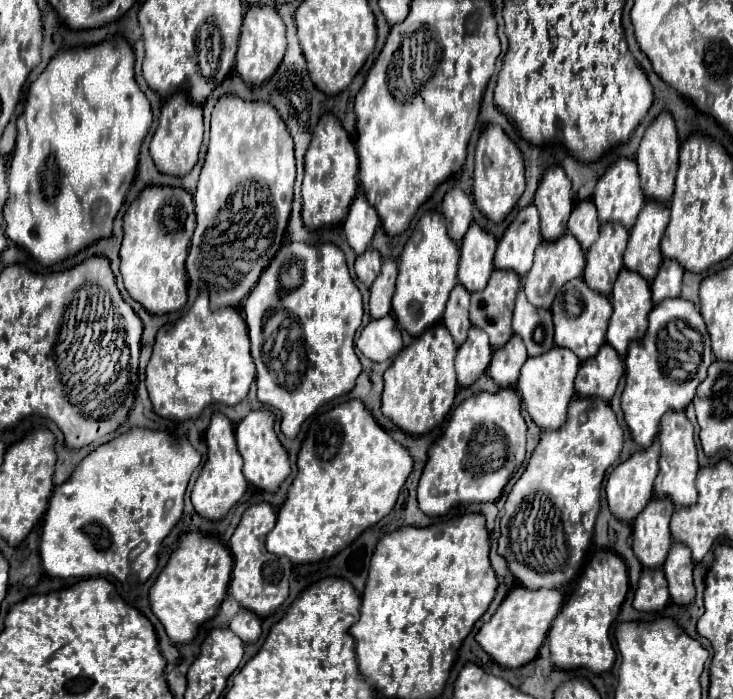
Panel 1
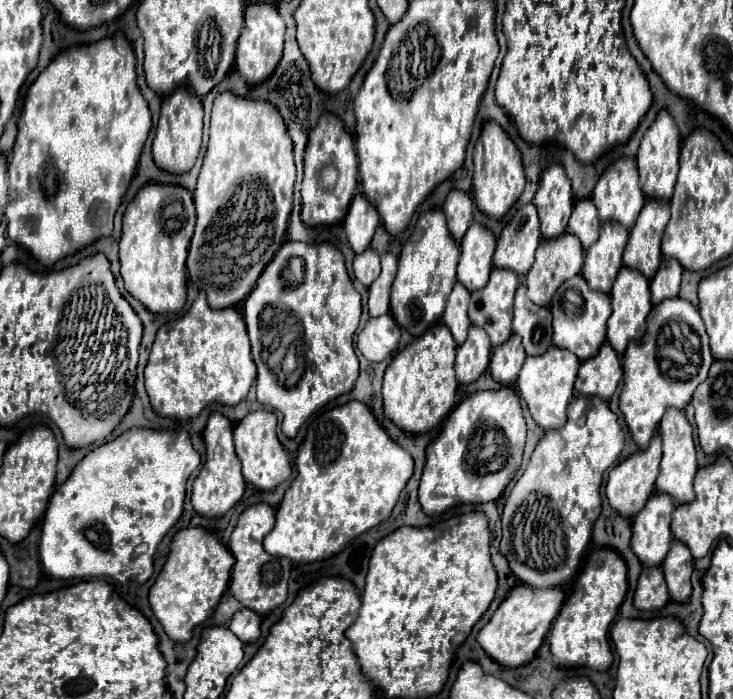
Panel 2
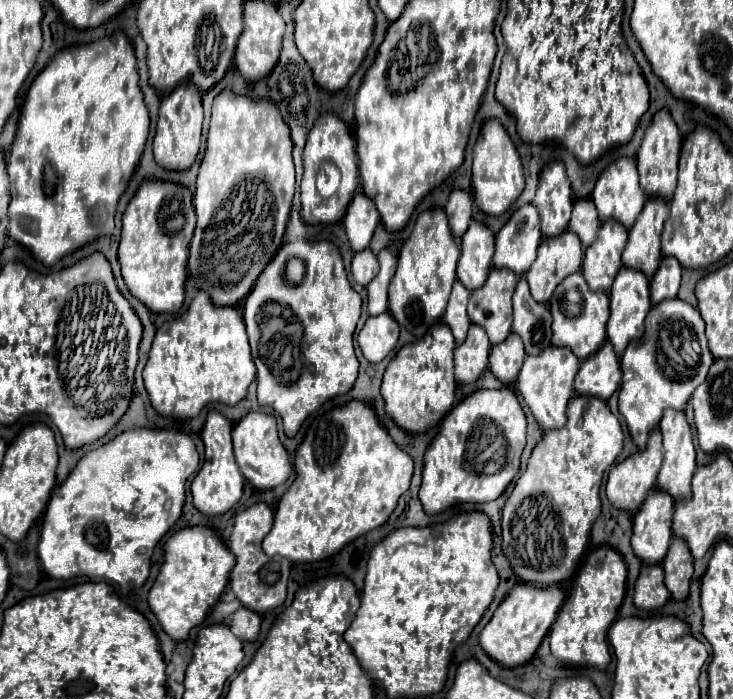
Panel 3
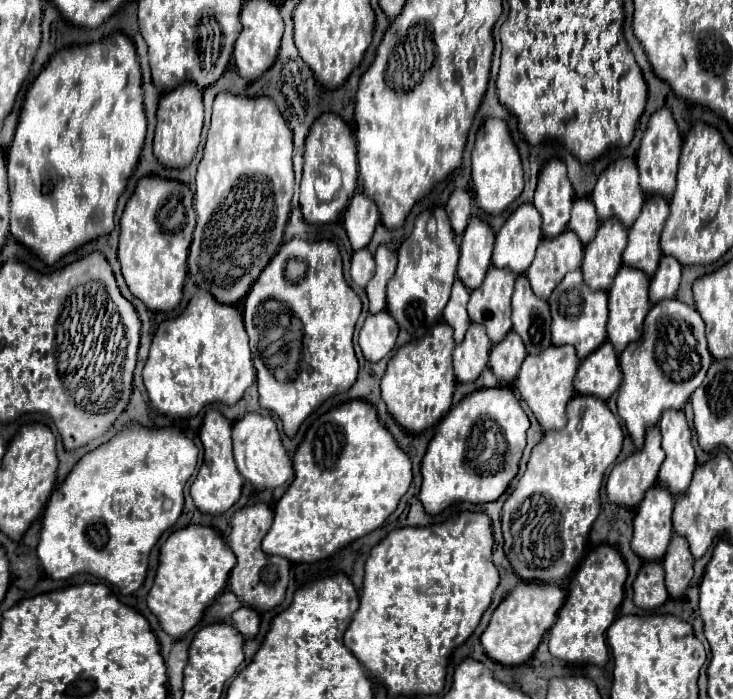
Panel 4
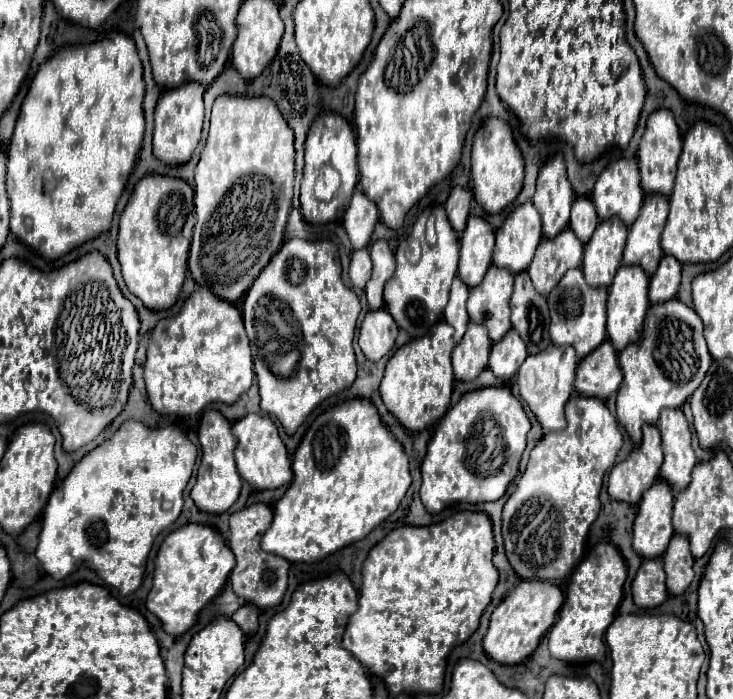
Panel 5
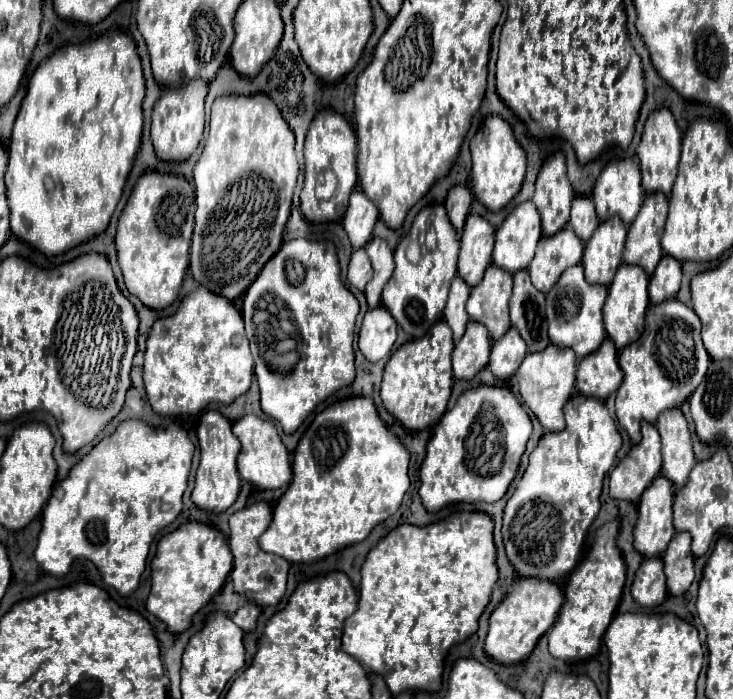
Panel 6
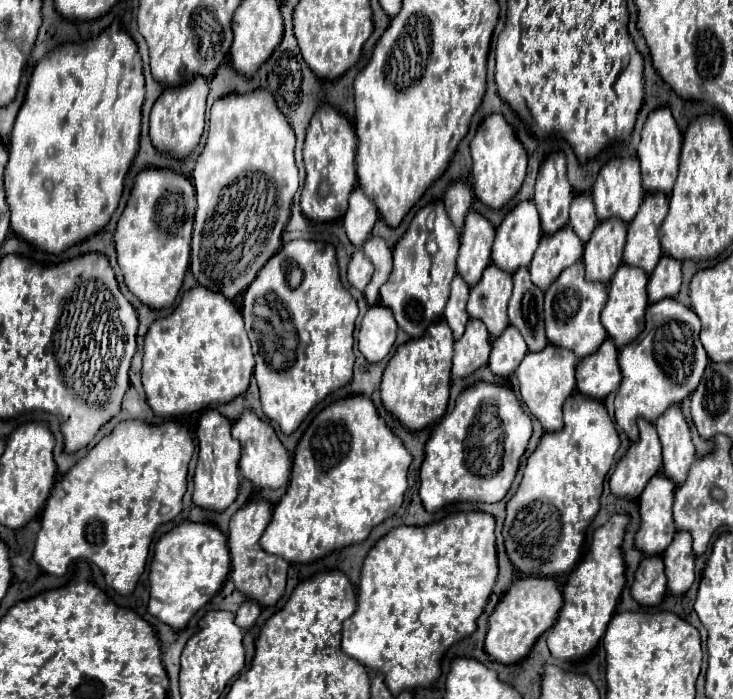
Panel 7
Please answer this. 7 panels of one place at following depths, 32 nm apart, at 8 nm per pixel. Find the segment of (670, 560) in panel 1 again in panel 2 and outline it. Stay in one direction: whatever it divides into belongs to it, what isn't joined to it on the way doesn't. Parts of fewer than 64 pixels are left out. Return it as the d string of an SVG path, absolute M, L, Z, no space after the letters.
M674 540L668 556L664 558L662 570L664 570L672 600L686 602L690 598L690 592L692 592L690 576L694 570L694 558L692 558L688 546L682 544L680 540Z

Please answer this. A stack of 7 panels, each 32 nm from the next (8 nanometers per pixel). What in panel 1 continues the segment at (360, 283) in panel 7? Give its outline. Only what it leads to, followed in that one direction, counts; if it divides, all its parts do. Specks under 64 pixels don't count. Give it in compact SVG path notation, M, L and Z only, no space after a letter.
M368 248L354 262L354 270L356 270L358 280L364 282L366 286L370 286L378 278L378 274L380 274L380 264L382 264L380 252L376 252L374 248Z

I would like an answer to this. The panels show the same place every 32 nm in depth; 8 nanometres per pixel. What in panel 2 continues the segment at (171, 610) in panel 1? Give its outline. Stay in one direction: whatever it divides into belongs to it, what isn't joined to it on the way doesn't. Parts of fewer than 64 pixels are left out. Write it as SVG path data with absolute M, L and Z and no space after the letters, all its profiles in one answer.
M184 528L170 542L170 552L154 586L150 588L150 608L164 632L174 642L188 642L194 626L202 624L218 606L228 588L234 556L206 528Z

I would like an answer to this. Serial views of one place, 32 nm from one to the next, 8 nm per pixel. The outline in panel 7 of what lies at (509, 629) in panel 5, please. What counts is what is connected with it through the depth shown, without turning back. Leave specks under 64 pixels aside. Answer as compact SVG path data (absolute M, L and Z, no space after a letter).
M520 576L512 582L512 588L500 598L500 604L488 618L488 634L484 648L486 652L502 664L516 664L530 652L532 644L556 622L558 610L562 606L562 592L552 578Z

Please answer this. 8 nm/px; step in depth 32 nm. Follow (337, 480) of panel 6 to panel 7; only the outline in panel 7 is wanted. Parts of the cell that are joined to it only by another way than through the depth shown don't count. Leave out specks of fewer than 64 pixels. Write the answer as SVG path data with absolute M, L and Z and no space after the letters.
M362 394L346 396L326 406L302 434L290 474L290 484L278 506L272 522L260 538L260 546L288 562L312 562L334 550L366 540L370 530L394 516L402 506L402 496L408 488L408 468L412 454L402 440L384 424L370 398Z

